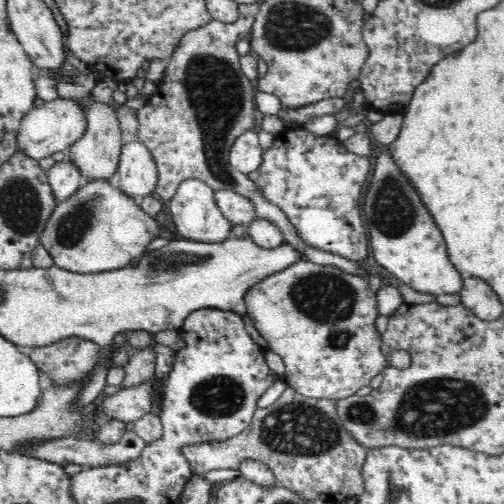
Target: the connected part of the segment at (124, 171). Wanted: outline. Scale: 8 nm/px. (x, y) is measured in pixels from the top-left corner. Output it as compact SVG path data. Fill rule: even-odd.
M141 140L126 142L119 151L118 168L110 180L118 190L124 190L135 201L155 193L158 184L158 167L151 152Z

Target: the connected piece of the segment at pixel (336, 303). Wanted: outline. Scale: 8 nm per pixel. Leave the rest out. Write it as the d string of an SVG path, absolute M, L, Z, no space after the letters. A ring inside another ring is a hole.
M303 259L260 279L250 286L250 290L246 290L243 300L254 327L267 341L265 348L283 359L286 366L283 380L298 394L333 401L355 396L360 388L370 387L374 377L383 376L389 364L386 354L382 352L382 336L376 329L376 318L379 316L376 291L360 275Z

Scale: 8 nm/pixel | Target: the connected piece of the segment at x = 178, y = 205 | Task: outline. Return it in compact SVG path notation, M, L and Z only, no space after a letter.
M196 178L183 179L178 184L174 196L170 198L170 214L176 224L177 234L184 238L196 239L198 242L222 242L230 238L234 226L218 208L214 189L204 181Z

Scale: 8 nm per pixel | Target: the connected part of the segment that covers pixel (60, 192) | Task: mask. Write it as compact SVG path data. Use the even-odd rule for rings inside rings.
M59 155L55 158L56 164L46 172L53 195L56 200L68 198L78 190L80 183L83 183L84 177L74 166L74 162L69 162L66 155Z

